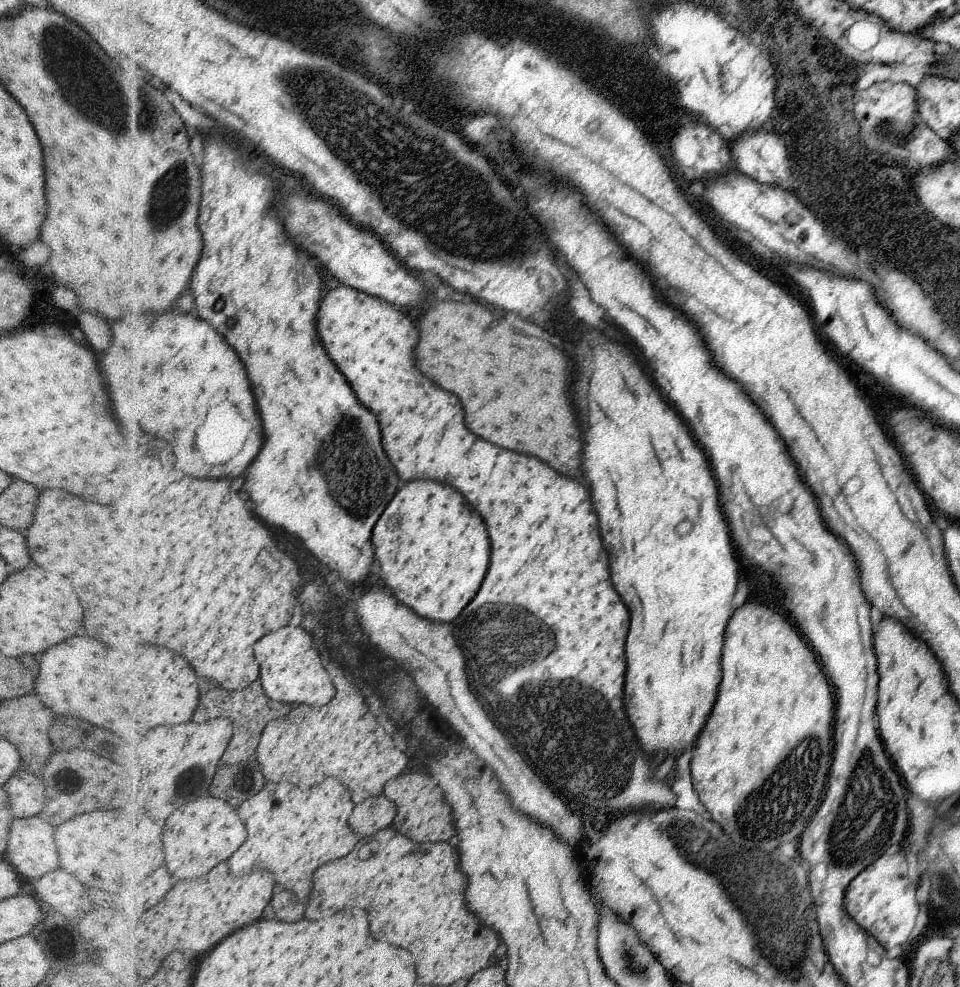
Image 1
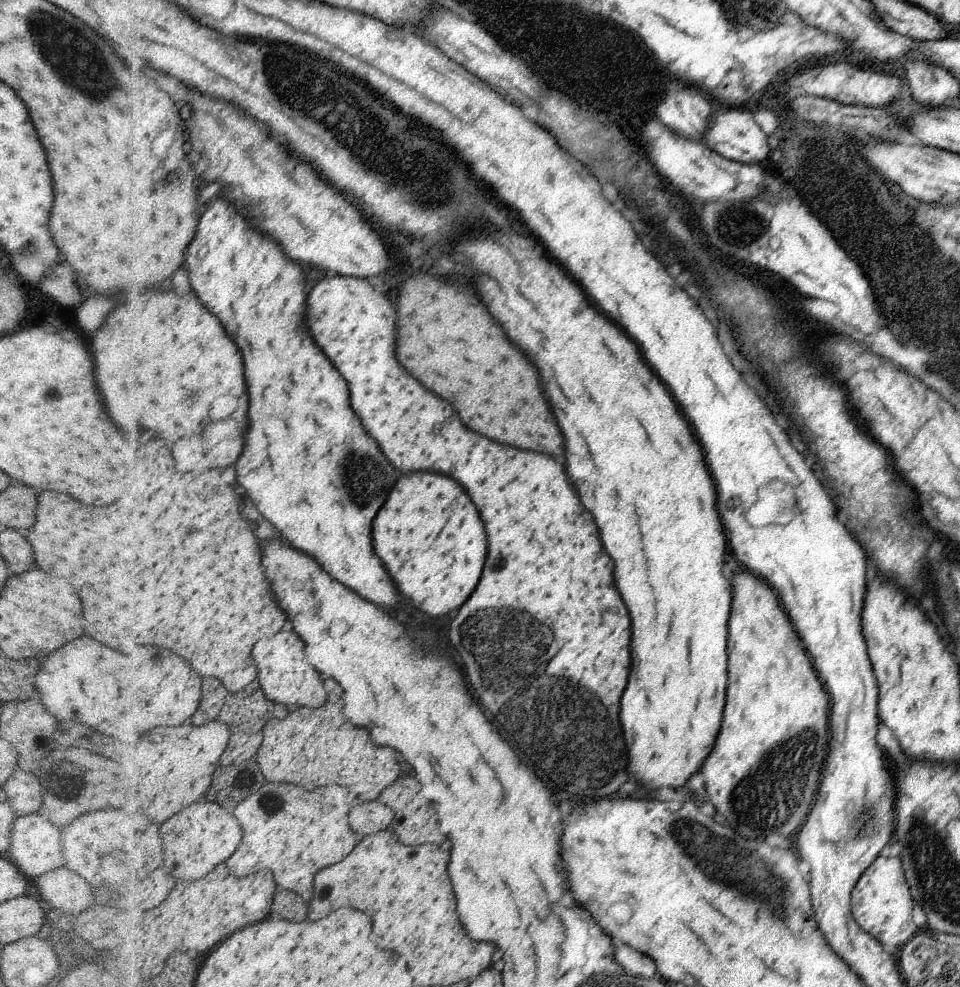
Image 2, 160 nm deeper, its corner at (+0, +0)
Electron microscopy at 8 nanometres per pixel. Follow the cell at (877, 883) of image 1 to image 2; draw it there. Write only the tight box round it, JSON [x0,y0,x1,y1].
[852,855,916,946]

